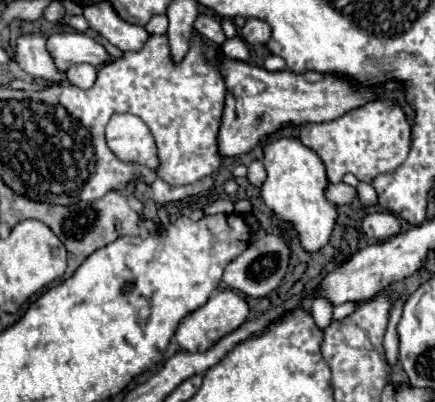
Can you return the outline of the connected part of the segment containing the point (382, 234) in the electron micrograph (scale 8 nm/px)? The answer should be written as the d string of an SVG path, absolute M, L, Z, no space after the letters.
M372 212L362 220L362 232L376 240L386 240L400 232L400 222L392 212Z

